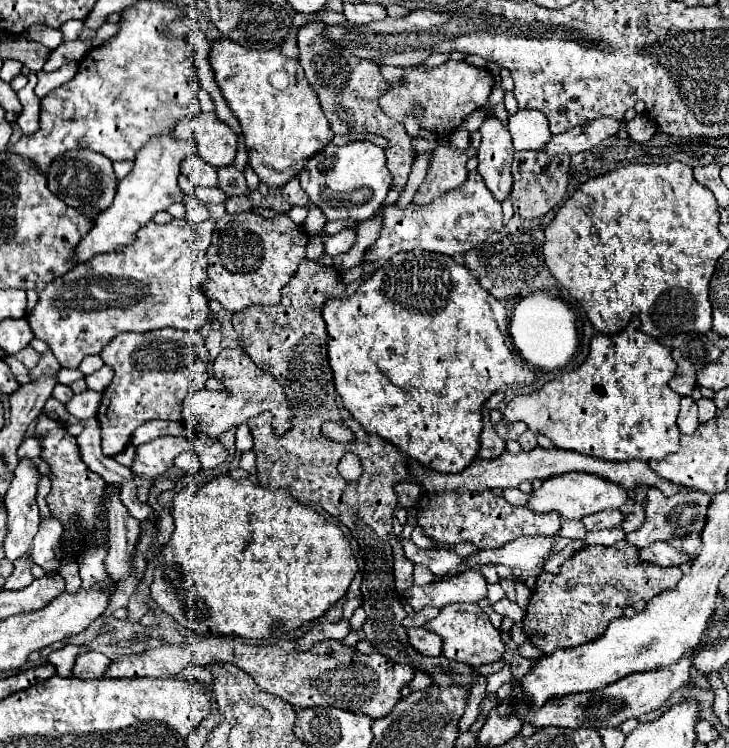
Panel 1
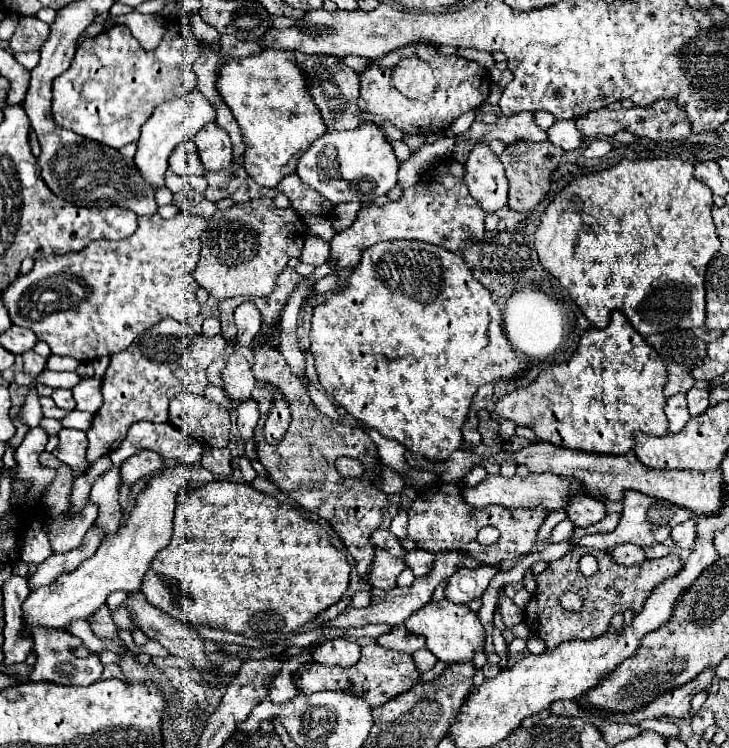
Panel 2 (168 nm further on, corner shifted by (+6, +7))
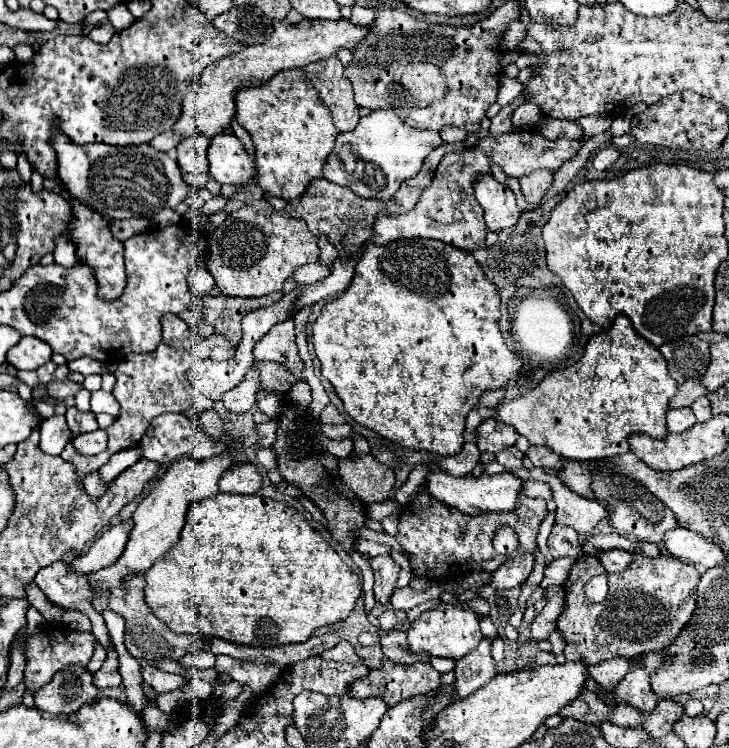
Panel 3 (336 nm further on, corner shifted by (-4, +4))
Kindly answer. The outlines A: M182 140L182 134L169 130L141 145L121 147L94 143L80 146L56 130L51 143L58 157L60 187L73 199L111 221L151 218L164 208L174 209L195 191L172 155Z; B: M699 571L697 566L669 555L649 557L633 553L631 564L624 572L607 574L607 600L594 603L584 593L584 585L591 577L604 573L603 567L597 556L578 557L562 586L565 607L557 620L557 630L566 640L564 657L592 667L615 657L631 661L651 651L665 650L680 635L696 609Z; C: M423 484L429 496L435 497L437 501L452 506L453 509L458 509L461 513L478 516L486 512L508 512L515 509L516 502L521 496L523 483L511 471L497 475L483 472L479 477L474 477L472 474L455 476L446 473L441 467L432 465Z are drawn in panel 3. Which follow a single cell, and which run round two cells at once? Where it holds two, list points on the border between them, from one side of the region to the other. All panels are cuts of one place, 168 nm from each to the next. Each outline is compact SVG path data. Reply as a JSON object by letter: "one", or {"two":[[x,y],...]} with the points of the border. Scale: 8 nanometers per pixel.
{"A":{"two":[[148,143],[158,150],[172,153]]},"B":"one","C":"one"}

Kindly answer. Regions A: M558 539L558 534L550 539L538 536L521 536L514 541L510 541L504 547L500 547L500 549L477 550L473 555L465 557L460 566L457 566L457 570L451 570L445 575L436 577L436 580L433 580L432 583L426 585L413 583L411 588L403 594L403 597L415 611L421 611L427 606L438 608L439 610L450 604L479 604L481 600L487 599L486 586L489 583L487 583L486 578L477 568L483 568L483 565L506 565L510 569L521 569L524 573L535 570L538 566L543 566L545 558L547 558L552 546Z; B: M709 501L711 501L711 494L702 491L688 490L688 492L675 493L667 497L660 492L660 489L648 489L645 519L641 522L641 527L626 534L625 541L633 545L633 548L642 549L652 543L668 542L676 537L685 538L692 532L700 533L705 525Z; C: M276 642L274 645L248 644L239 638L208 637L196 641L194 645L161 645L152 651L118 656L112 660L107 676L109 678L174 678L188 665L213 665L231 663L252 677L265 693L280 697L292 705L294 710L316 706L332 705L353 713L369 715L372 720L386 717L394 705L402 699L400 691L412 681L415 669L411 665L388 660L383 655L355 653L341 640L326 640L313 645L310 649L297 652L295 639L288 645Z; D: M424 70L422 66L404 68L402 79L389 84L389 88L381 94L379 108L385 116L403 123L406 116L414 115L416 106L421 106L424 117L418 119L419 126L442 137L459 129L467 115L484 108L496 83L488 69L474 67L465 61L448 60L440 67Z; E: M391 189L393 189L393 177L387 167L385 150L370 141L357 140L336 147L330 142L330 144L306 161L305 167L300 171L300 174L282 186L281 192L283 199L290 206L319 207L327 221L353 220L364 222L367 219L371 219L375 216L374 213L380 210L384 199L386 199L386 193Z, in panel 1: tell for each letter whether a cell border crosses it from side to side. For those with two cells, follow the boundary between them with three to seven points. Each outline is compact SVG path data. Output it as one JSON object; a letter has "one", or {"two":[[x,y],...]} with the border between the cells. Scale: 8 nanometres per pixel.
{"A":{"two":[[476,568],[456,575],[436,580]]},"B":"one","C":"one","D":"one","E":{"two":[[297,177],[301,188],[308,195],[311,205]]}}

